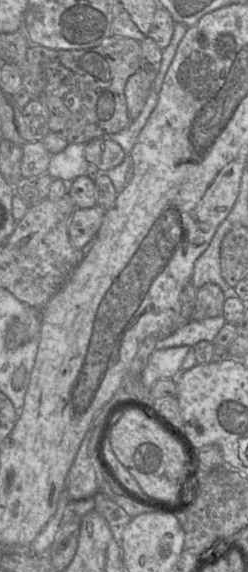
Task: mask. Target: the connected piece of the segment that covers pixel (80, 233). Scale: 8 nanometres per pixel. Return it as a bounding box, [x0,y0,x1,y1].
[68,204,106,249]

